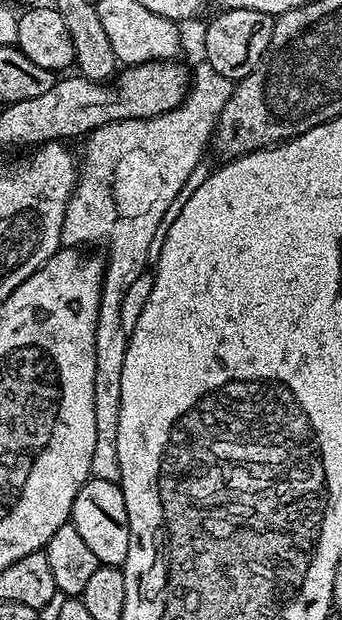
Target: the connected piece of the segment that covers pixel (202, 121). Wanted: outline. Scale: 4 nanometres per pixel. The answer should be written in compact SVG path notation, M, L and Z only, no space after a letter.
M207 61L201 62L201 67L197 71L194 71L194 79L195 82L191 84L187 97L174 110L167 111L166 114L156 115L153 118L123 119L122 122L108 123L106 126L92 131L87 136L84 151L80 153L76 190L72 192L66 214L63 217L62 233L60 234L61 246L79 248L86 247L88 243L106 243L108 249L106 266L104 268L104 288L102 289L102 297L100 298L100 316L98 317L98 325L96 326L96 348L94 349L94 429L96 430L96 436L94 437L94 457L92 458L91 478L93 479L101 479L102 481L110 481L111 483L119 483L120 481L120 470L118 469L118 413L122 413L122 361L126 361L126 349L128 348L128 335L122 329L122 317L120 316L122 313L122 297L126 297L126 289L130 289L130 284L134 281L134 277L145 274L147 267L144 266L147 263L149 266L152 255L150 249L152 247L153 250L155 241L161 230L160 223L164 217L165 219L167 218L169 214L168 209L172 203L174 202L174 205L177 202L176 197L180 193L181 195L183 194L188 184L190 173L202 163L204 150L207 147L209 150L210 144L213 142L216 126L218 125L218 117L222 113L222 109L226 109L226 101L230 101L230 97L232 96L233 80L222 77L222 73L218 73L218 69L214 69Z

